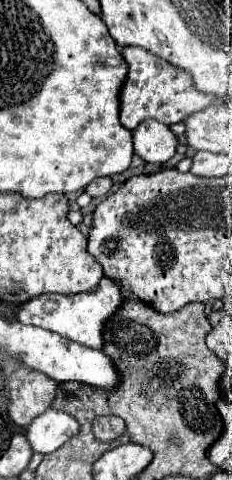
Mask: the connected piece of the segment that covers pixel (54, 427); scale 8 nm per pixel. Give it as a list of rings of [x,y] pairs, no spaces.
[[[48,409],[38,415],[26,429],[32,453],[52,453],[78,433],[78,421],[64,411]]]

